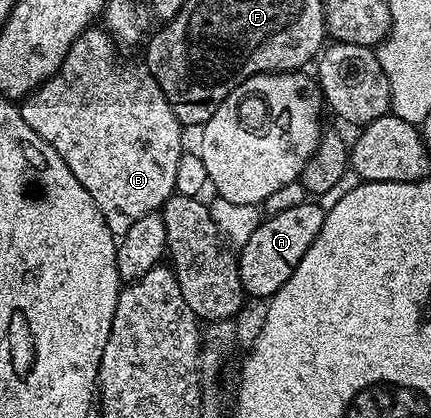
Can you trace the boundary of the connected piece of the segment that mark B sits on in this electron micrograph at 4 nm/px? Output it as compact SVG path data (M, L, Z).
M104 28L84 29L79 39L71 43L59 71L24 98L19 108L23 119L27 119L27 127L59 151L63 163L71 167L71 175L95 199L114 238L120 239L143 215L158 212L174 196L175 171L183 152L183 126L144 64L124 65L117 58L117 49L118 42Z

